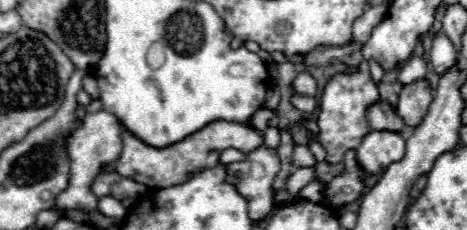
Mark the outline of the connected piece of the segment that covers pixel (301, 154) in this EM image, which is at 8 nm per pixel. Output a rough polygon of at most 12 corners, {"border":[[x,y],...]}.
{"border":[[294,147],[294,167],[314,167],[316,159],[308,147]]}

